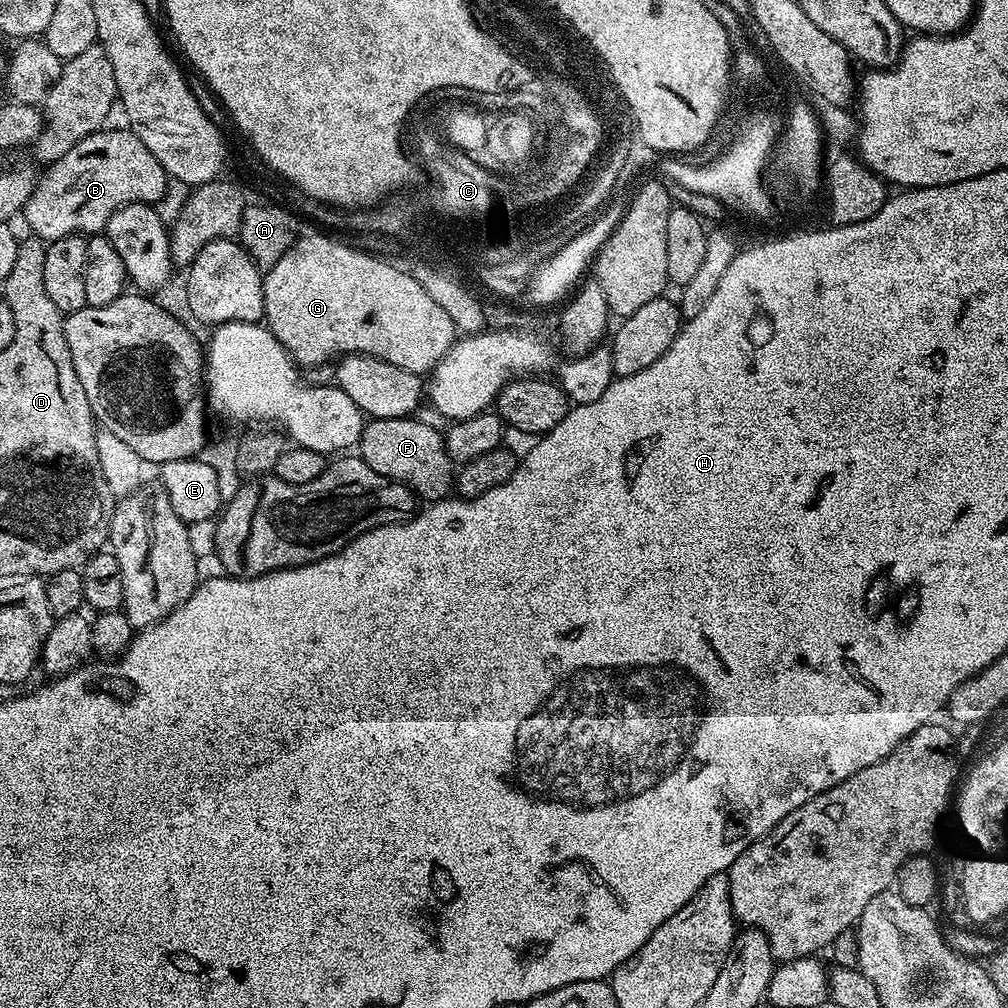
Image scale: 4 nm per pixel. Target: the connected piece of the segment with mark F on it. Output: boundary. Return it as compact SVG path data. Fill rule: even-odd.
M403 416L369 419L360 429L358 455L370 470L378 470L378 474L406 485L421 501L435 502L453 491L454 461L446 450L441 429L416 419Z

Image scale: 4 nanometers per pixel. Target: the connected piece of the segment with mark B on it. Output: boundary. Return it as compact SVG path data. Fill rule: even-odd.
M109 127L107 130L91 132L82 138L62 158L52 161L39 173L36 187L33 188L30 198L24 204L22 220L28 223L33 237L45 242L58 238L66 238L73 234L100 234L107 229L110 214L114 214L127 204L151 204L163 199L168 191L169 175L164 167L146 150L144 143L127 127Z

